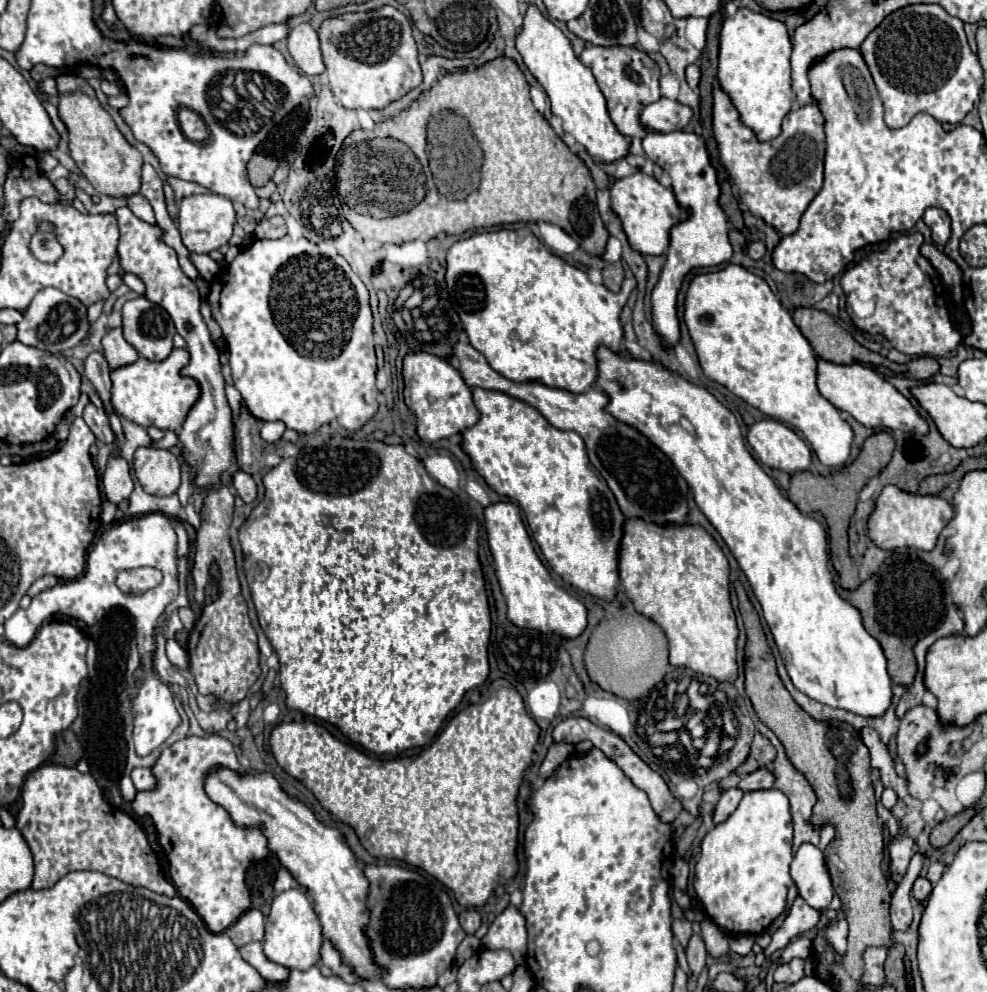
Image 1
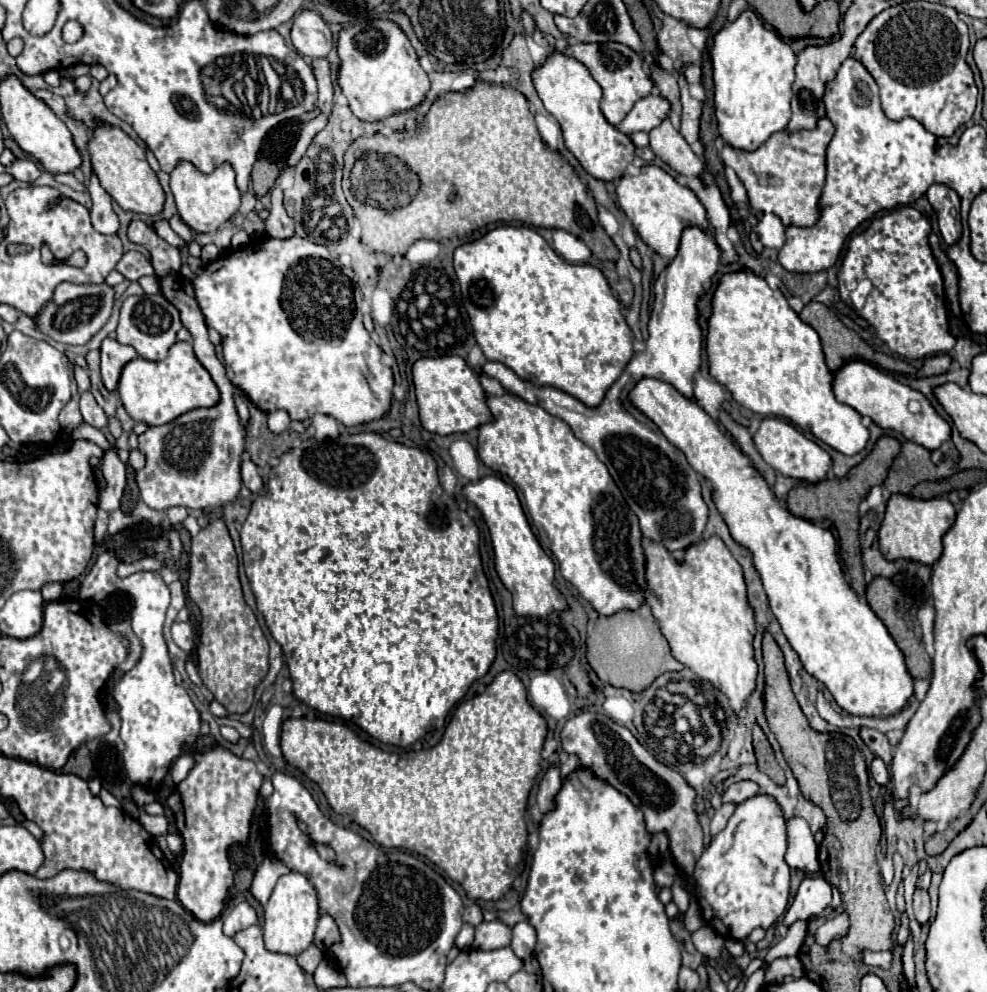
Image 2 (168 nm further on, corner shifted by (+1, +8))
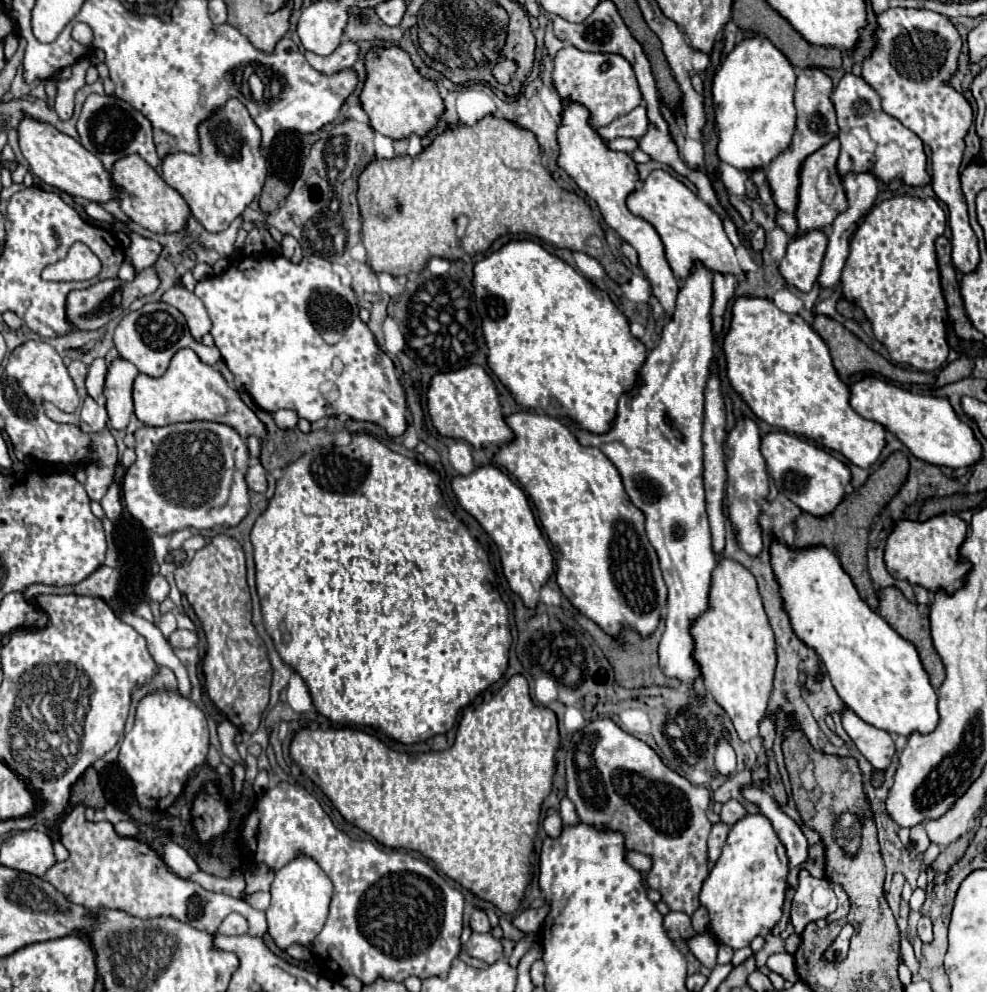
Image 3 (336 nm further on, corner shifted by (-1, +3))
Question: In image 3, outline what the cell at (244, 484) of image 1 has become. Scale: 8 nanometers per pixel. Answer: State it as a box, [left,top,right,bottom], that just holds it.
[247,463,267,493]

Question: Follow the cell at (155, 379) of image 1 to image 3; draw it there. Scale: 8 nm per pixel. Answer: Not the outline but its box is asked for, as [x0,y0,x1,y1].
[133,349,267,441]

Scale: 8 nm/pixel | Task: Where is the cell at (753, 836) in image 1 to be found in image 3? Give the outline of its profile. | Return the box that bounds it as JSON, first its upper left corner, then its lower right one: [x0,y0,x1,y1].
[701,813,789,949]

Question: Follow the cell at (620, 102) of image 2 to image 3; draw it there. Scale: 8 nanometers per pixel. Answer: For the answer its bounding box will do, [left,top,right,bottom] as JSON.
[553,45,641,127]

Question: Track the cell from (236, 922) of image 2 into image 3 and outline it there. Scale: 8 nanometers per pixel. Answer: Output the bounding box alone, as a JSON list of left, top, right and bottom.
[219,913,247,935]

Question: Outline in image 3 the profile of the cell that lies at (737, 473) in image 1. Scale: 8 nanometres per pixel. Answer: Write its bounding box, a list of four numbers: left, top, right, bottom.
[771,541,939,737]

